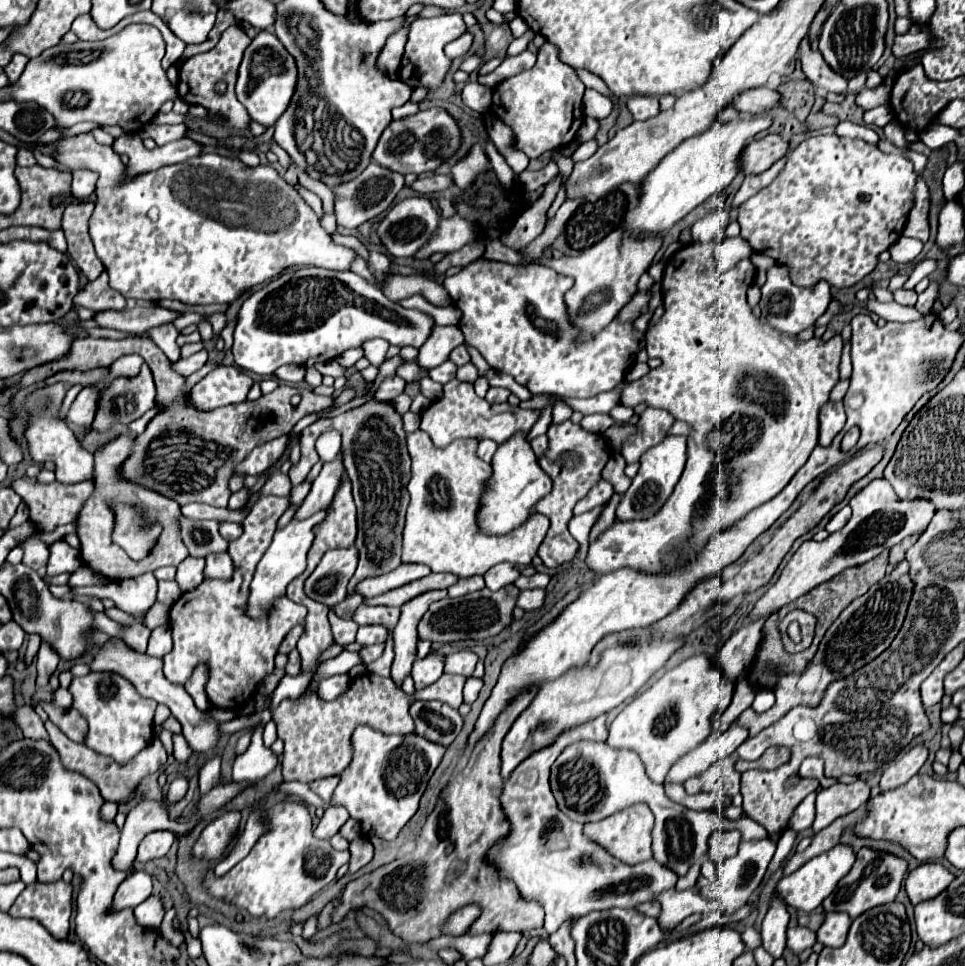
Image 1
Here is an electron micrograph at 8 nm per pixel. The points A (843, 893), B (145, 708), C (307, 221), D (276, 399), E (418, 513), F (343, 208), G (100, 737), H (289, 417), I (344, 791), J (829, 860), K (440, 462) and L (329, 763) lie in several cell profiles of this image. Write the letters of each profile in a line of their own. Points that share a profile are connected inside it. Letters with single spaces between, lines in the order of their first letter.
A
B G
C
D H
E K
F
I
J
L

